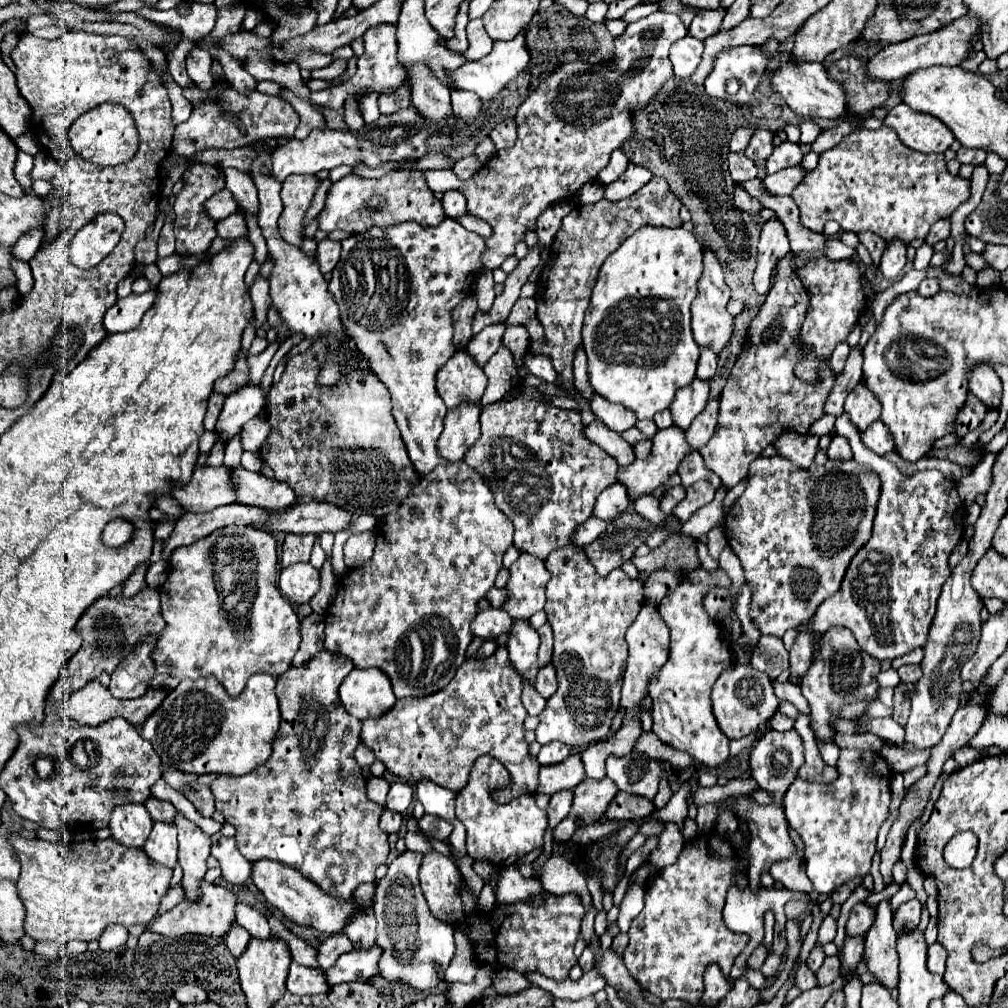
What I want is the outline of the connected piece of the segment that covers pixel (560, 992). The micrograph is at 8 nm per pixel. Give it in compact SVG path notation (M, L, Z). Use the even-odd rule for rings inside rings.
M595 966L593 970L585 972L577 981L572 981L570 978L563 980L563 982L553 982L541 974L525 974L529 982L533 982L535 986L547 990L549 994L553 994L555 998L571 998L571 1000L579 1000L585 996L593 996L595 992L605 988L605 978L599 972L599 966Z

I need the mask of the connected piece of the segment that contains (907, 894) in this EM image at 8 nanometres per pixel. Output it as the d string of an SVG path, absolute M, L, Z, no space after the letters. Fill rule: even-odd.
M903 882L903 884L899 886L899 890L897 890L897 894L891 898L891 908L897 910L899 904L903 904L903 902L907 902L907 900L911 900L911 898L915 898L915 890L913 890L907 882Z

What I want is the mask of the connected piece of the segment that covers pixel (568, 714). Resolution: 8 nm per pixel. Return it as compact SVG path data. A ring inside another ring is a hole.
M567 544L565 548L551 552L549 558L545 560L545 566L551 572L551 580L547 584L547 602L543 610L555 634L553 666L557 670L559 690L547 700L547 708L539 714L541 724L535 730L535 734L539 744L549 744L557 740L573 748L583 748L589 746L591 742L603 740L609 734L613 716L617 714L619 700L621 700L623 672L627 662L625 632L629 624L635 620L645 600L643 584L639 580L627 578L627 574L619 570L613 570L607 578L597 576L595 568L589 564L589 558L585 556L585 550L573 544Z

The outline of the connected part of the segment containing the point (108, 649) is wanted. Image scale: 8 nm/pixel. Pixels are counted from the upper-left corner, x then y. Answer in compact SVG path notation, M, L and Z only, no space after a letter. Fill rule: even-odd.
M145 588L141 594L137 594L137 598L109 596L109 594L101 596L79 618L75 630L81 634L83 646L61 670L61 676L53 684L49 696L53 696L55 700L65 700L69 692L79 690L87 682L95 680L99 674L103 672L113 674L117 668L117 662L121 662L129 652L133 652L137 640L143 640L145 636L151 636L151 634L159 634L163 628L165 628L165 620L161 618L157 590Z

